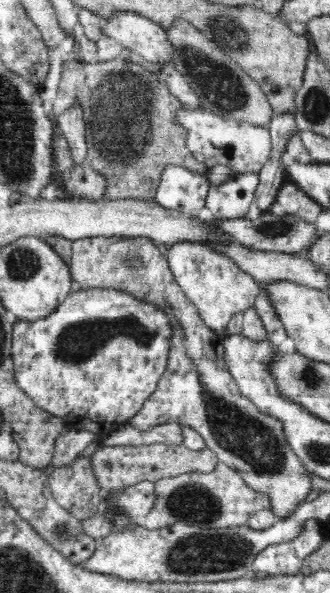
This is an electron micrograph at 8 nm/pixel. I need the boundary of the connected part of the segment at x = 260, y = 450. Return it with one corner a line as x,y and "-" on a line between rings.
94,236
75,239
71,241
70,266
73,281
77,281
83,290
102,288
128,293
138,300
162,307
168,323
171,323
173,332
167,353
167,368
152,395
149,395
140,411
132,419
128,419
124,426
131,425
141,431
148,431
165,423
190,427
204,439
206,447
216,454
219,461
237,471
252,490
268,494
269,507
276,514
276,519
289,516
311,491
310,471
301,464
301,460
288,445
282,424
275,417
260,413
254,403
240,395
224,361
222,337
206,326
197,307
176,284
168,260
158,250
158,244
147,237

